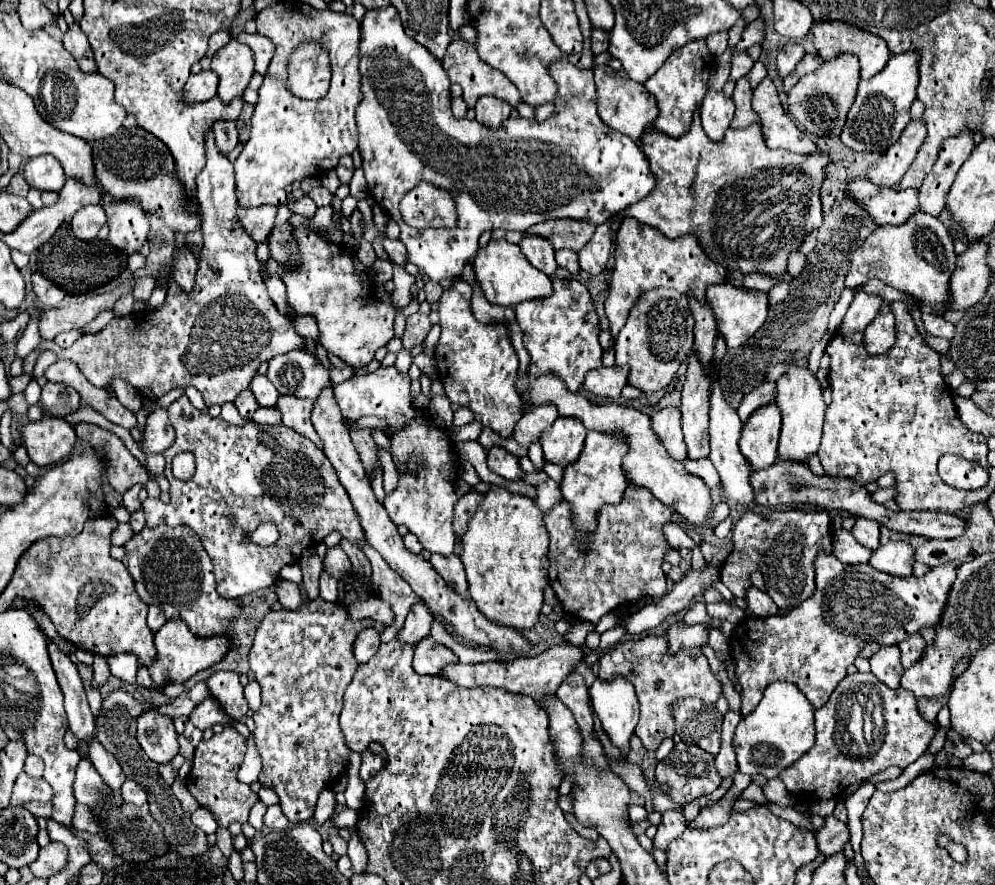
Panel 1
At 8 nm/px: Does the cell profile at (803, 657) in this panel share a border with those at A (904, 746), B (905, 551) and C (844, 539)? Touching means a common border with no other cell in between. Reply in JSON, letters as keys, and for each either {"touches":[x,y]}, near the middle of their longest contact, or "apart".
{"A":{"touches":[831,692]},"B":{"touches":[887,573]},"C":{"touches":[846,563]}}

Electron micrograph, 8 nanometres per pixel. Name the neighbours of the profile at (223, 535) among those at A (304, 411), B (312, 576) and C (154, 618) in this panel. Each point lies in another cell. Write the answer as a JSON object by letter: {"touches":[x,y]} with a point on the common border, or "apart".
{"A":{"touches":[301,435]},"B":{"touches":[304,553]},"C":"apart"}

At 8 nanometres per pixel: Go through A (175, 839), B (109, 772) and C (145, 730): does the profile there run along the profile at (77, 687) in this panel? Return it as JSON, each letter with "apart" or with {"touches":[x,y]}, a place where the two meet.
{"A":{"touches":[94,725]},"B":{"touches":[89,745]},"C":"apart"}

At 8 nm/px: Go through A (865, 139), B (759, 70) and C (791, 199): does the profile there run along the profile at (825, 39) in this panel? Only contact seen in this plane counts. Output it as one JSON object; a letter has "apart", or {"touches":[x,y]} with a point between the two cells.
{"A":{"touches":[878,71]},"B":"apart","C":"apart"}

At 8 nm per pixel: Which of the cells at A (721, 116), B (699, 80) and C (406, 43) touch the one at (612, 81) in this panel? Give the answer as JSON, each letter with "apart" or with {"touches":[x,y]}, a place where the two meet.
{"A":"apart","B":{"touches":[655,102]},"C":{"touches":[602,119]}}

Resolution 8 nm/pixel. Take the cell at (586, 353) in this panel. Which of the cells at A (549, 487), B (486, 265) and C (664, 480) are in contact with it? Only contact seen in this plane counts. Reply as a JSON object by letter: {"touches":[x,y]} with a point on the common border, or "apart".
{"A":"apart","B":{"touches":[538,297]},"C":{"touches":[549,374]}}

